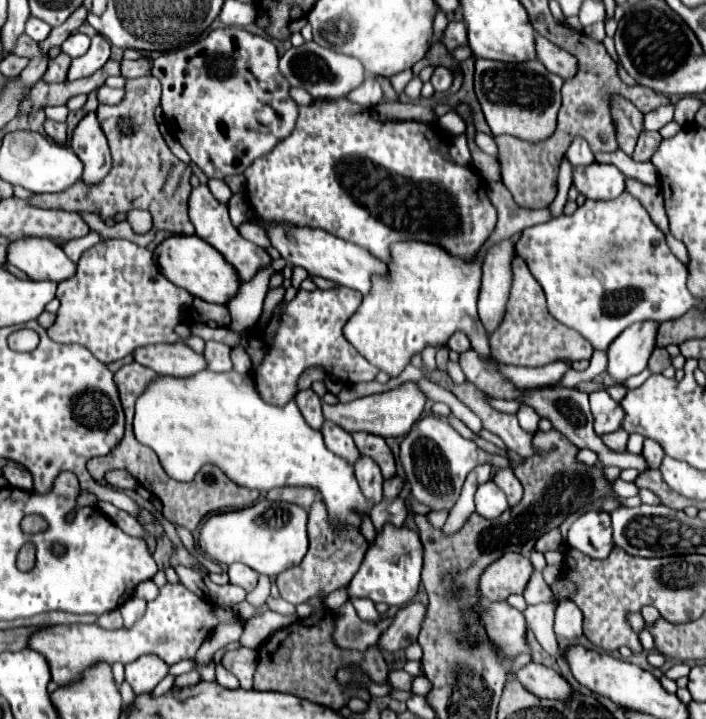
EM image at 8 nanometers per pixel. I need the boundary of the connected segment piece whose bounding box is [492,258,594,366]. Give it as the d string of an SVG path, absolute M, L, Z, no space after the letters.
M514 258L514 280L510 292L508 316L504 316L498 332L492 334L492 356L498 362L514 366L544 366L556 360L590 360L594 348L576 330L560 324L546 308L546 296L538 280L530 274L522 258Z

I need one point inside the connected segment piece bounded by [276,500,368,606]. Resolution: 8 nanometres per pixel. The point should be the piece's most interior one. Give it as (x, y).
(331, 561)

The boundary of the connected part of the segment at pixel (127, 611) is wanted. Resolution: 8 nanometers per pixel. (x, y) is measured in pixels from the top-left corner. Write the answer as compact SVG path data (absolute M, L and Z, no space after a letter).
M130 598L122 608L120 608L120 614L124 618L124 628L132 628L142 616L144 616L144 610L146 610L146 602L140 600L140 598Z

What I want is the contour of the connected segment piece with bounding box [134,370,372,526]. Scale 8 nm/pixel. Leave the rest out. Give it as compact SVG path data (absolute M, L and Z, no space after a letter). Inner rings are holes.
M204 370L196 376L188 376L188 380L156 376L156 380L148 384L148 388L136 400L134 434L140 444L152 448L158 454L166 474L180 482L190 482L204 464L216 464L228 478L232 478L232 482L244 488L256 488L260 492L268 492L280 486L316 488L320 492L320 500L324 500L328 506L330 520L338 524L360 526L358 512L368 512L372 508L360 492L352 466L326 448L322 432L316 432L306 424L306 420L300 416L300 410L296 408L296 402L292 400L286 406L266 404L258 396L250 374L216 374Z

